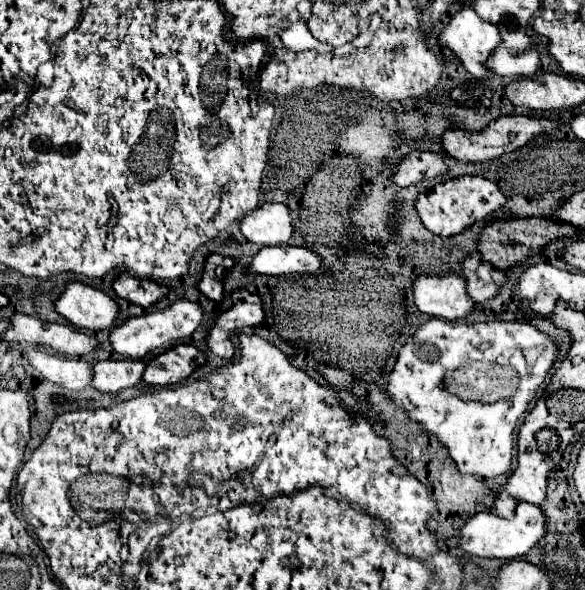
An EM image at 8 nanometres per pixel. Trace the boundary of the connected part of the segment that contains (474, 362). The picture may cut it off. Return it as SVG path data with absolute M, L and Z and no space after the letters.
M430 317L402 345L390 371L386 393L406 411L408 419L418 423L422 431L434 435L454 459L460 473L480 475L484 479L510 473L514 427L526 413L536 389L544 383L548 369L556 359L554 341L536 327L520 321L484 321L484 323L448 323Z

